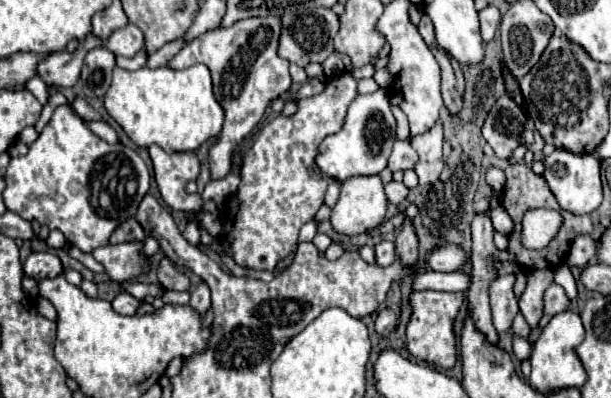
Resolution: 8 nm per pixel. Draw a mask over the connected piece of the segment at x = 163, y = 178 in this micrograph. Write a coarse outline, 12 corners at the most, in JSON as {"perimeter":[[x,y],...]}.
{"perimeter":[[151,145],[153,178],[169,207],[219,215],[214,201],[185,193],[197,179],[195,153]]}

